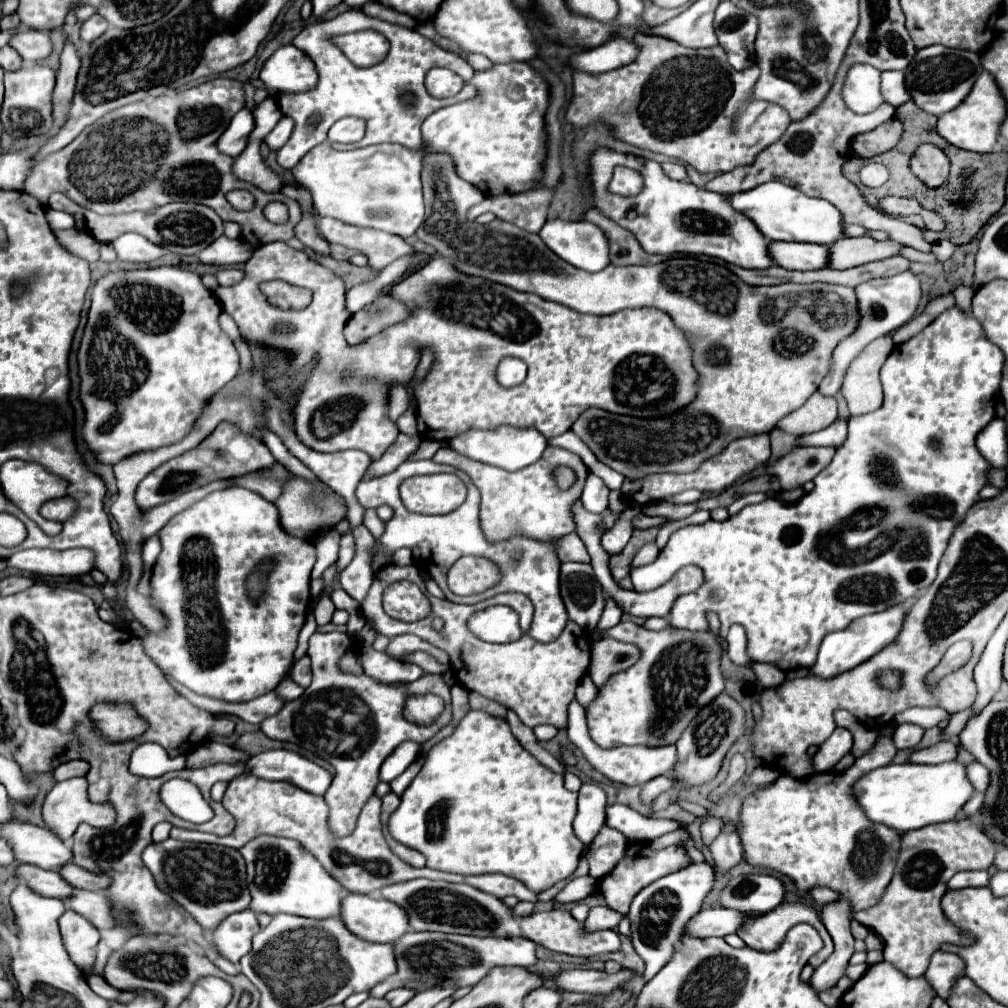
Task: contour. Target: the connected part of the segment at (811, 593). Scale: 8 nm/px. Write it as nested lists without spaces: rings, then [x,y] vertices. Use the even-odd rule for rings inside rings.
[[[956,305],[946,309],[940,317],[936,317],[916,337],[912,337],[906,343],[900,343],[900,345],[894,347],[894,351],[890,353],[890,357],[886,359],[886,363],[880,369],[882,385],[884,385],[884,405],[874,413],[850,417],[846,443],[836,449],[836,455],[834,455],[832,463],[814,479],[814,488],[808,495],[804,495],[800,501],[790,503],[790,505],[786,505],[782,501],[776,501],[776,499],[768,499],[764,503],[744,507],[740,513],[736,513],[734,517],[728,517],[726,521],[710,519],[710,521],[706,521],[702,525],[688,525],[684,529],[678,529],[670,537],[670,541],[666,543],[664,551],[660,551],[656,561],[630,571],[634,591],[650,591],[650,589],[660,587],[662,583],[672,579],[672,575],[678,569],[686,567],[688,561],[690,561],[690,563],[694,563],[696,567],[702,569],[704,581],[702,581],[702,587],[698,591],[686,593],[686,595],[676,599],[676,603],[674,603],[674,607],[670,611],[670,623],[674,627],[684,627],[684,629],[690,629],[690,631],[706,631],[708,629],[706,611],[714,611],[714,613],[718,613],[720,623],[722,623],[720,633],[718,633],[720,637],[726,637],[730,625],[734,625],[734,623],[740,623],[746,629],[748,657],[752,661],[772,663],[772,665],[778,665],[778,669],[782,669],[782,671],[792,671],[792,669],[798,669],[798,667],[812,667],[816,663],[818,647],[820,647],[820,641],[824,639],[824,635],[828,635],[832,631],[846,629],[858,617],[864,617],[864,615],[870,615],[870,613],[880,613],[884,609],[890,609],[892,605],[900,605],[900,603],[916,597],[916,593],[920,589],[926,589],[936,579],[938,563],[940,563],[942,555],[944,555],[944,549],[948,547],[948,541],[950,541],[956,525],[960,525],[960,521],[964,519],[968,509],[980,501],[980,489],[984,485],[988,485],[988,471],[990,471],[992,465],[978,451],[976,435],[996,415],[994,395],[1000,389],[1002,365],[1004,365],[1004,353],[984,337],[980,323],[974,317],[966,315],[962,309],[958,309]]]

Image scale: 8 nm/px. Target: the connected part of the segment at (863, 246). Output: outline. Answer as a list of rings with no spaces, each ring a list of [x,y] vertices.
[[[846,237],[834,245],[830,245],[832,255],[830,255],[830,267],[832,269],[850,269],[858,265],[866,265],[872,261],[888,259],[900,253],[904,245],[898,241],[886,239],[886,241],[876,241],[872,237]]]

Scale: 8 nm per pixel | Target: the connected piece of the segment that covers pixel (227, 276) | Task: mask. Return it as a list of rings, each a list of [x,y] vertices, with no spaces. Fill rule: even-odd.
[[[224,269],[224,271],[218,271],[218,281],[220,285],[234,285],[236,281],[240,281],[240,277],[244,275],[244,271],[236,271],[236,269]]]

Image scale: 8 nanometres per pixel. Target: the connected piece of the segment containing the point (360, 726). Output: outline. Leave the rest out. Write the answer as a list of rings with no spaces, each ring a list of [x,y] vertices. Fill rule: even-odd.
[[[347,632],[312,633],[308,647],[314,673],[312,685],[302,697],[288,701],[278,715],[264,719],[260,723],[260,731],[270,739],[296,743],[334,767],[336,775],[324,799],[330,807],[330,829],[338,837],[346,837],[356,827],[360,809],[374,795],[374,789],[380,783],[378,773],[382,761],[396,749],[396,745],[416,739],[420,739],[416,743],[424,743],[452,721],[450,687],[442,675],[425,674],[410,685],[384,685],[372,681],[368,675],[342,675],[338,669],[338,659],[342,657],[344,649],[358,649],[356,639]],[[406,687],[408,695],[434,693],[444,699],[446,707],[434,725],[416,727],[402,717]]]

